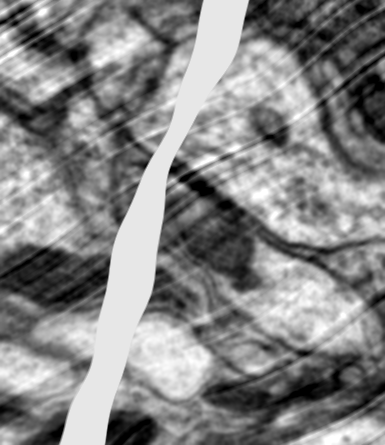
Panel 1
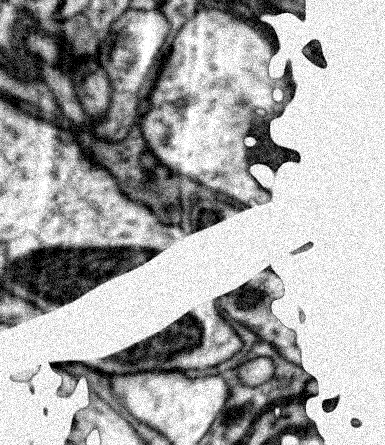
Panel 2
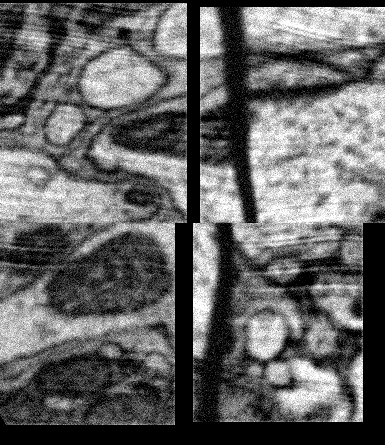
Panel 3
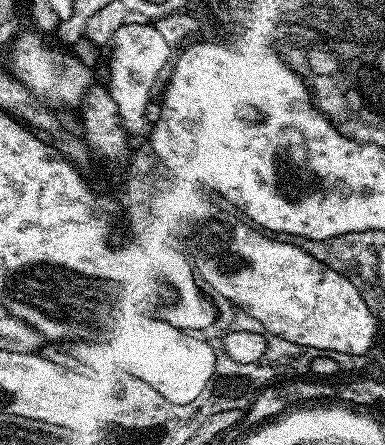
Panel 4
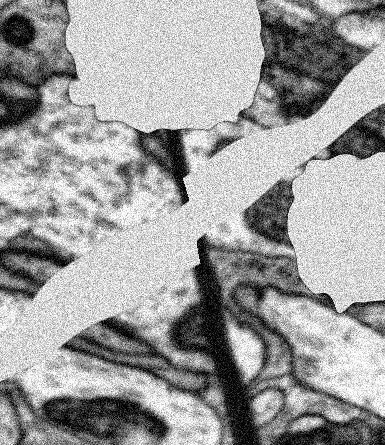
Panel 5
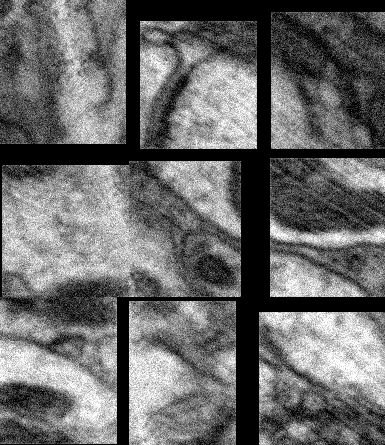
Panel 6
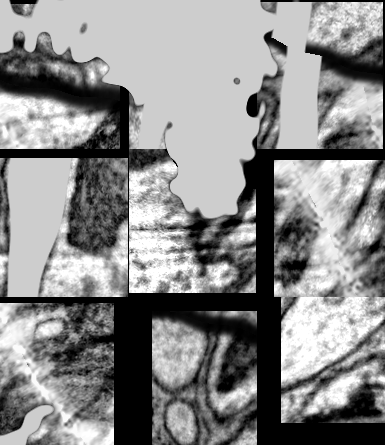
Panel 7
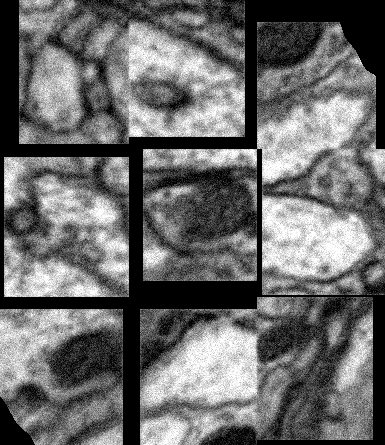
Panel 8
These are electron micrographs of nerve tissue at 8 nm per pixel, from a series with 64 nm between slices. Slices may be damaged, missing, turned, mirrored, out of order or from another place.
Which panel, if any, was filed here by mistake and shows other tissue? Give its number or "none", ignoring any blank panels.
none

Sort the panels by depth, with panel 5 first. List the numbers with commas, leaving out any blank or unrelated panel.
5, 3, 7, 6, 2, 4, 1, 8

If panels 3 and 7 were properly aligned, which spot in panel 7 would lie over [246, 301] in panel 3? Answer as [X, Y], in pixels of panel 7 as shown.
[73, 75]

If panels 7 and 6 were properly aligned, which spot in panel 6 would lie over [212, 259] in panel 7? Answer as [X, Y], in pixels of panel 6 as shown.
[49, 124]

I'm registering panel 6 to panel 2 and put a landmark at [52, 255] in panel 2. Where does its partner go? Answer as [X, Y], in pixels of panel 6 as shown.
[71, 286]

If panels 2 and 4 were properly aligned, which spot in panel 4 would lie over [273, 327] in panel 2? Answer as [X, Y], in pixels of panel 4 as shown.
[267, 303]

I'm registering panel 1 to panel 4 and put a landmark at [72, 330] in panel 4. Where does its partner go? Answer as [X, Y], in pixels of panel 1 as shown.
[61, 313]

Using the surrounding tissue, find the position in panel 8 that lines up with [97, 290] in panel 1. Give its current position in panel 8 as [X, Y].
[173, 338]

